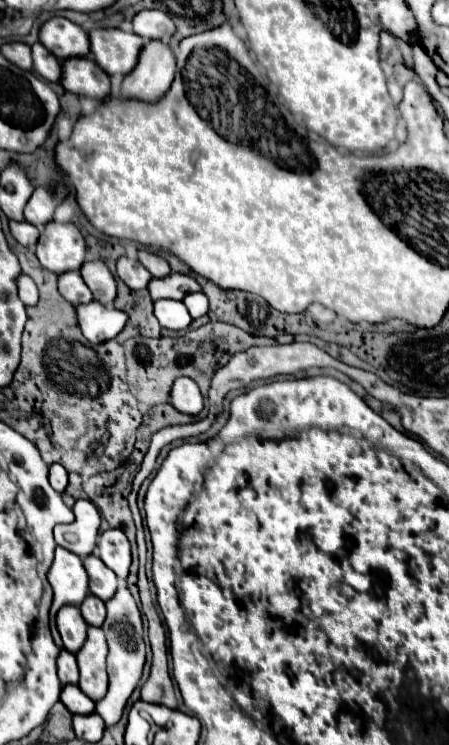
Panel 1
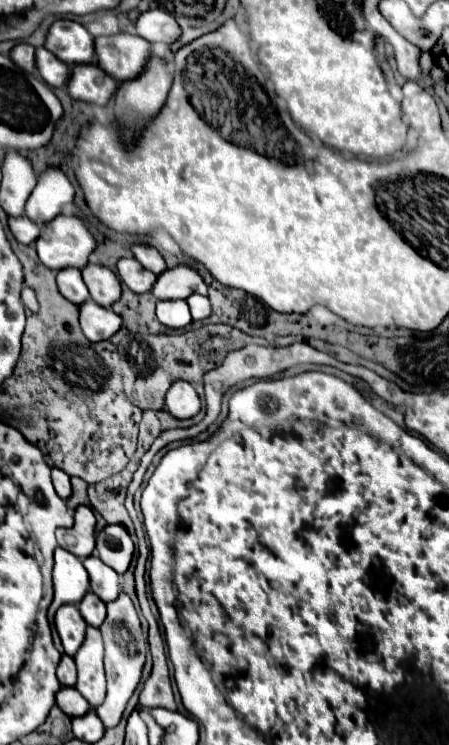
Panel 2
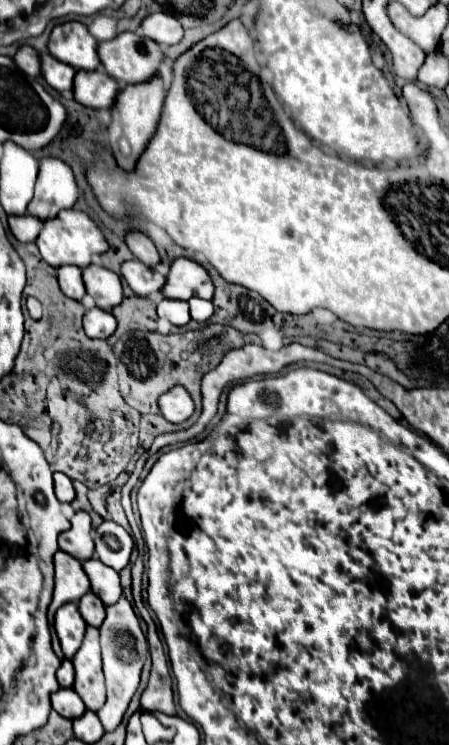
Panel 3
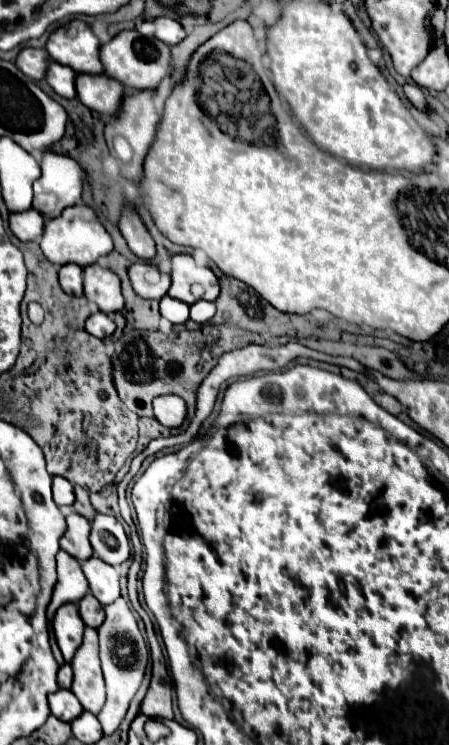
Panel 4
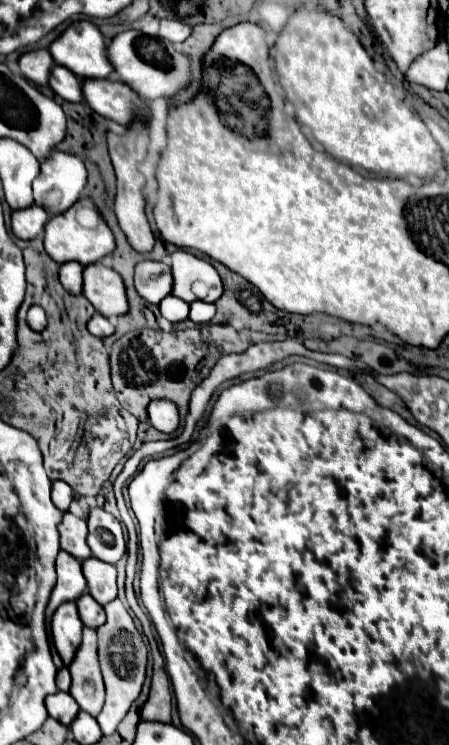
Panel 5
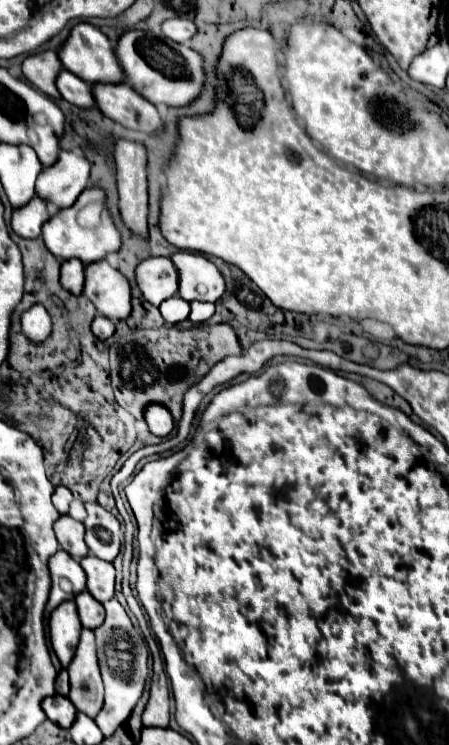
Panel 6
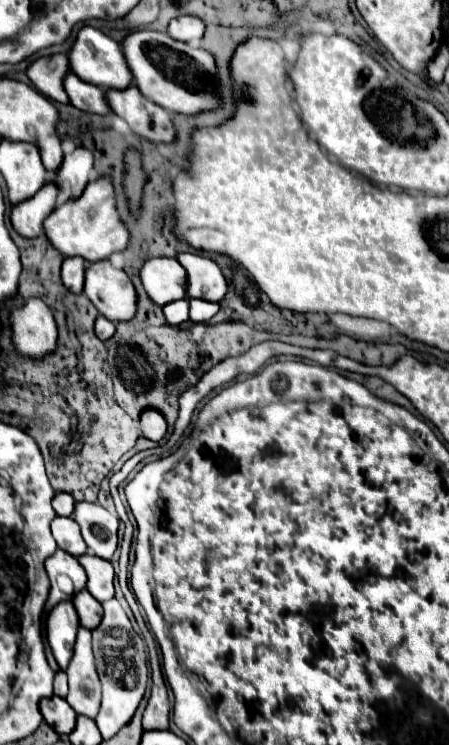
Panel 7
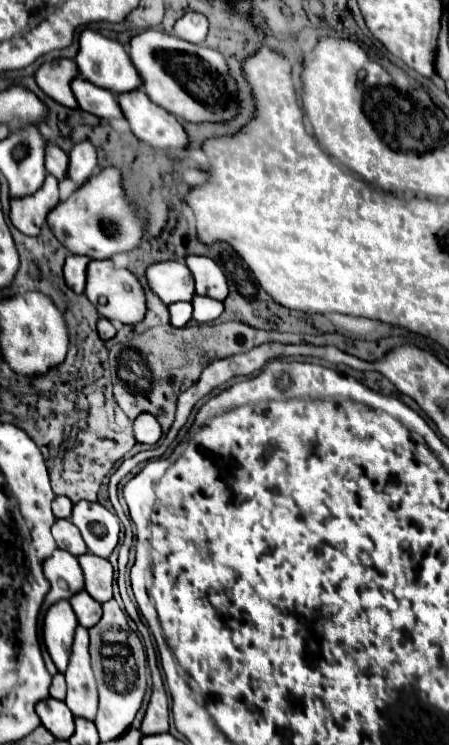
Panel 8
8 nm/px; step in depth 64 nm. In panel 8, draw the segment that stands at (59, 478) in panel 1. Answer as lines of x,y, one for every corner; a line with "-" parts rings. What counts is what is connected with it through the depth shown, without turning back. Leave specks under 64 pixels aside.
56,496
52,502
52,512
56,518
70,518
72,514
72,502
66,496

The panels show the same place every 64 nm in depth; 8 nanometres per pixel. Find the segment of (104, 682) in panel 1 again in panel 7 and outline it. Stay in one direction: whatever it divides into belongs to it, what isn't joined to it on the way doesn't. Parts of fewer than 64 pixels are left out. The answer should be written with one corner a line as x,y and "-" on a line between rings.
86,628
78,630
74,656
70,666
66,668
70,692
66,696
68,704
74,708
76,714
96,718
100,710
102,698
102,684
98,680
94,654
92,654
92,634

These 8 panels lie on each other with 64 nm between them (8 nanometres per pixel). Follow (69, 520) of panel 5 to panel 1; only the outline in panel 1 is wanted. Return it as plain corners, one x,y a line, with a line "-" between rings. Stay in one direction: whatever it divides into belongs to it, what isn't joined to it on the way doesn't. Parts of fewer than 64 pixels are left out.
76,500
74,504
76,520
72,524
58,524
54,528
56,544
76,552
76,556
84,558
92,554
100,530
100,512
90,500

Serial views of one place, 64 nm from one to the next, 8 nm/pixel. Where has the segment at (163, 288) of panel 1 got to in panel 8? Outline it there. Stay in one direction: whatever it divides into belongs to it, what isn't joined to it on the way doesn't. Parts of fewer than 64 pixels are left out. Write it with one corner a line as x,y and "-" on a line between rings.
186,256
184,262
194,276
198,296
208,296
214,300
224,300
228,296
226,276
222,274
222,270
218,268
218,264
212,258

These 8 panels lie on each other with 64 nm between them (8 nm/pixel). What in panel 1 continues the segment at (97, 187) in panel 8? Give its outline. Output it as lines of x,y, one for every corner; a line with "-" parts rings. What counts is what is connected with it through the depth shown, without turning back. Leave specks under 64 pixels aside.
48,222
36,244
36,256
40,264
54,274
80,270
84,254
86,242
80,230
70,222

